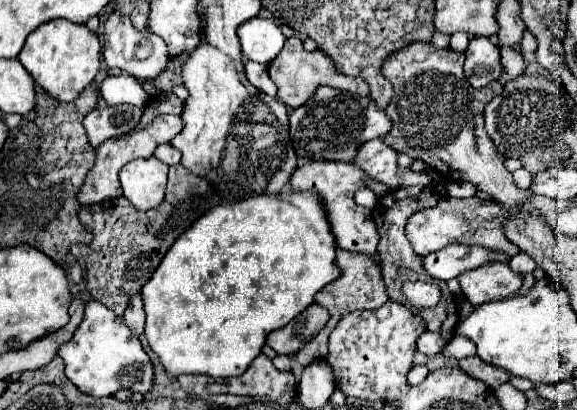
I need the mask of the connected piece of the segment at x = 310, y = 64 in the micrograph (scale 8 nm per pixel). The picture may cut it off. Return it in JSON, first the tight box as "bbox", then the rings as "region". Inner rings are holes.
{"bbox":[268,36,370,108],"region":[[[294,36],[286,38],[286,46],[280,50],[278,58],[274,58],[274,62],[268,64],[268,74],[270,74],[270,80],[278,88],[278,100],[292,106],[292,108],[302,106],[314,94],[314,90],[322,84],[332,86],[332,88],[340,88],[340,90],[348,90],[352,94],[368,94],[370,92],[368,84],[362,78],[336,74],[332,60],[326,54],[322,54],[320,50],[316,50],[316,52],[302,50],[300,38],[294,38]]]}

